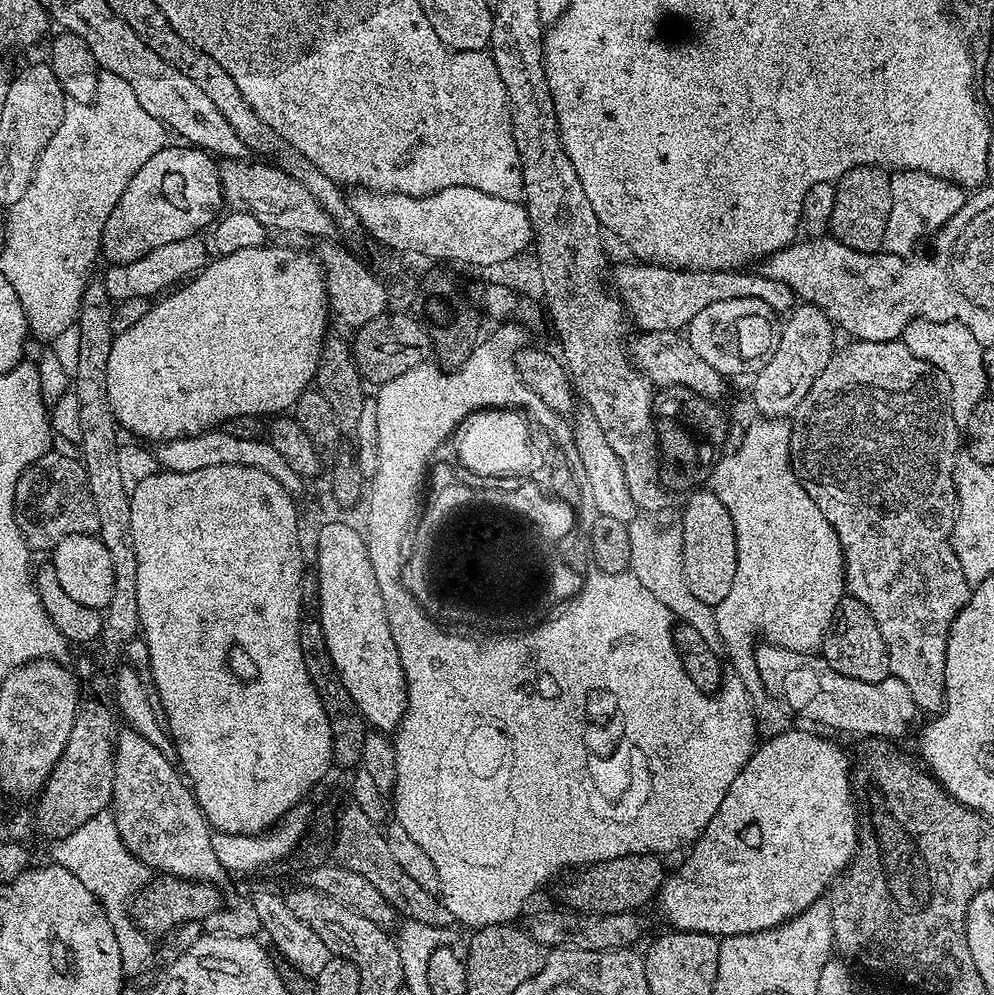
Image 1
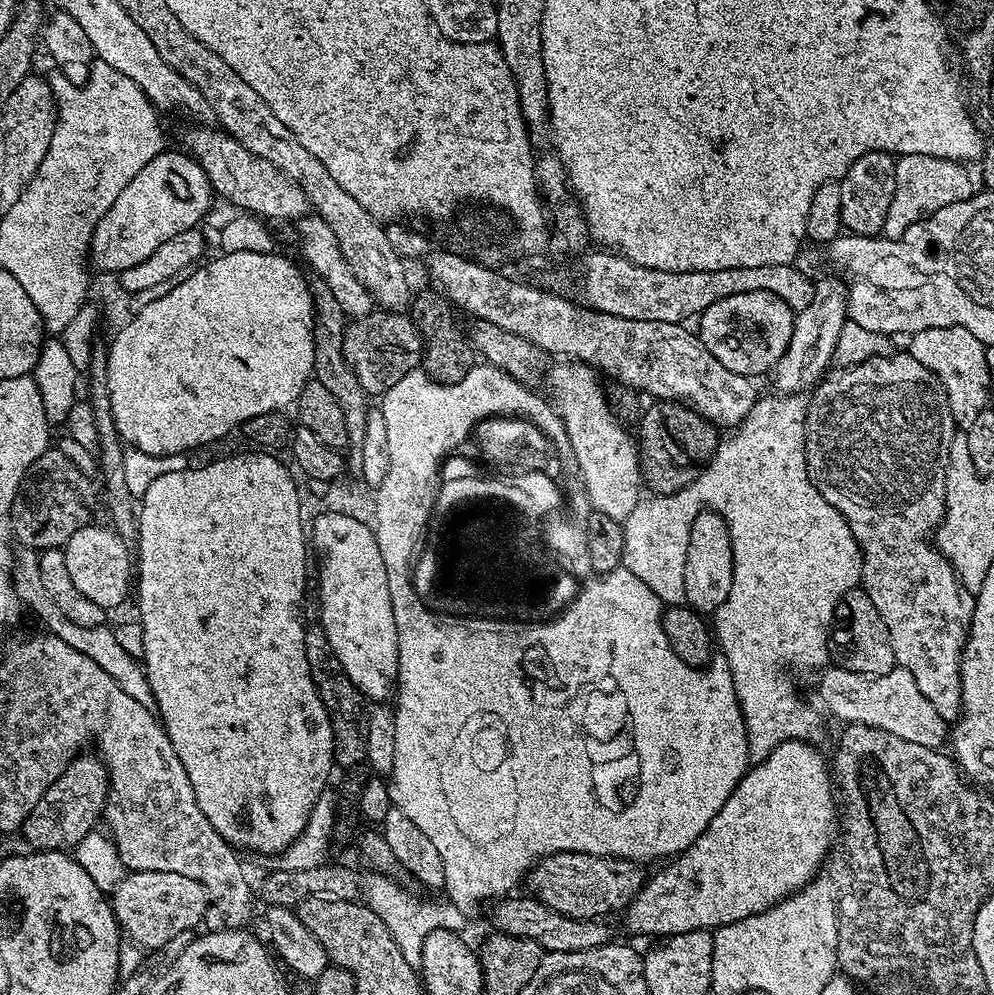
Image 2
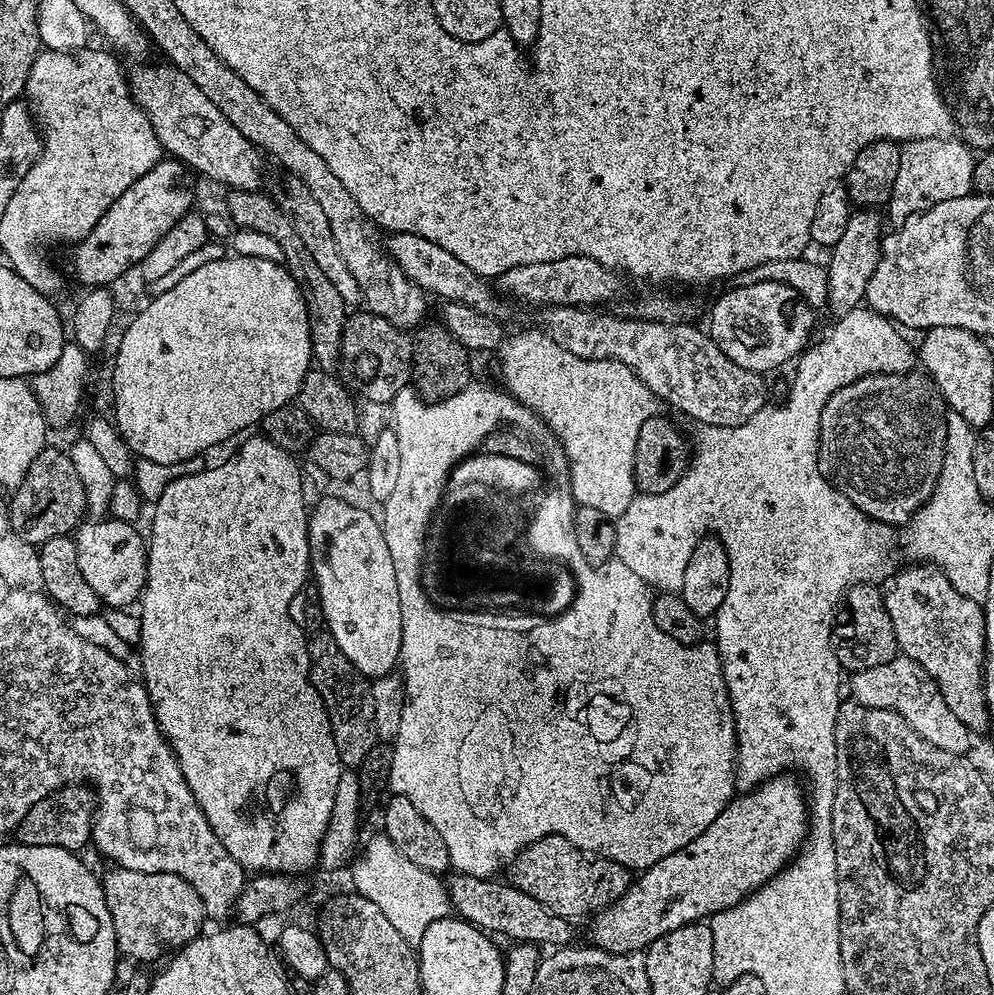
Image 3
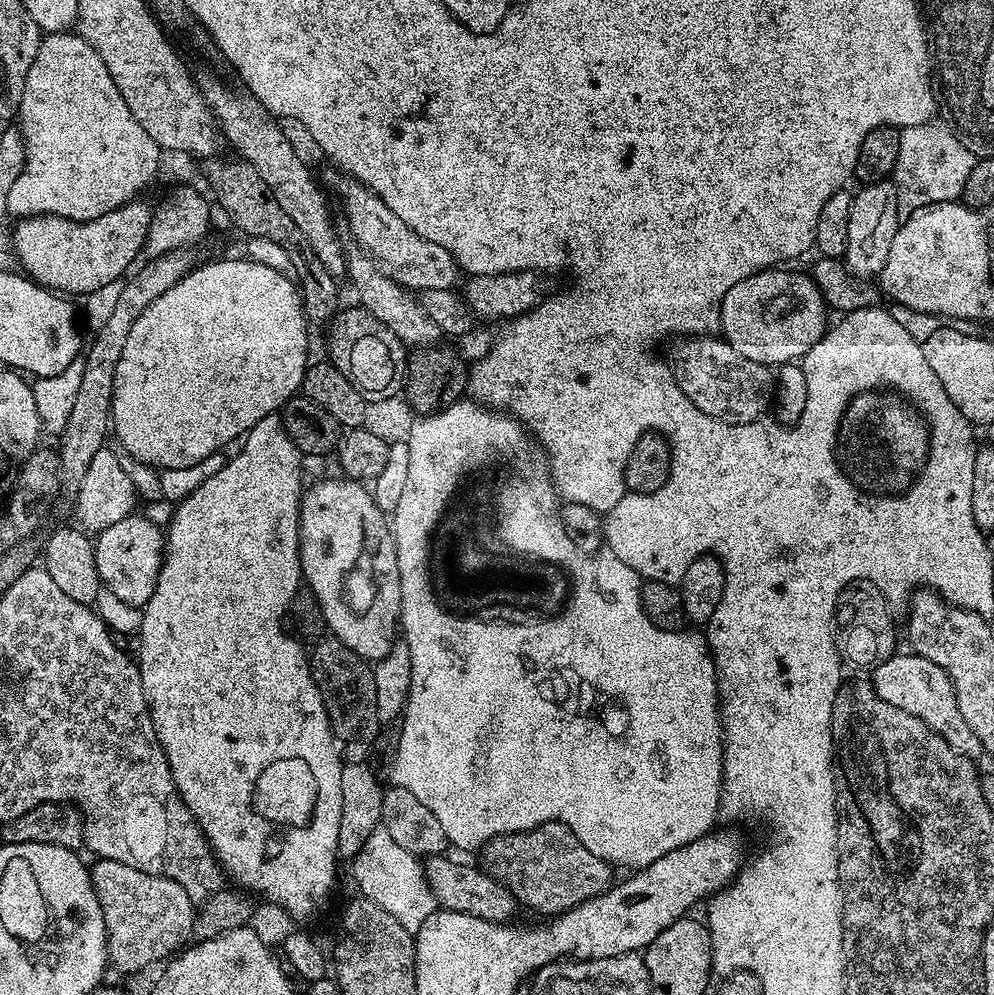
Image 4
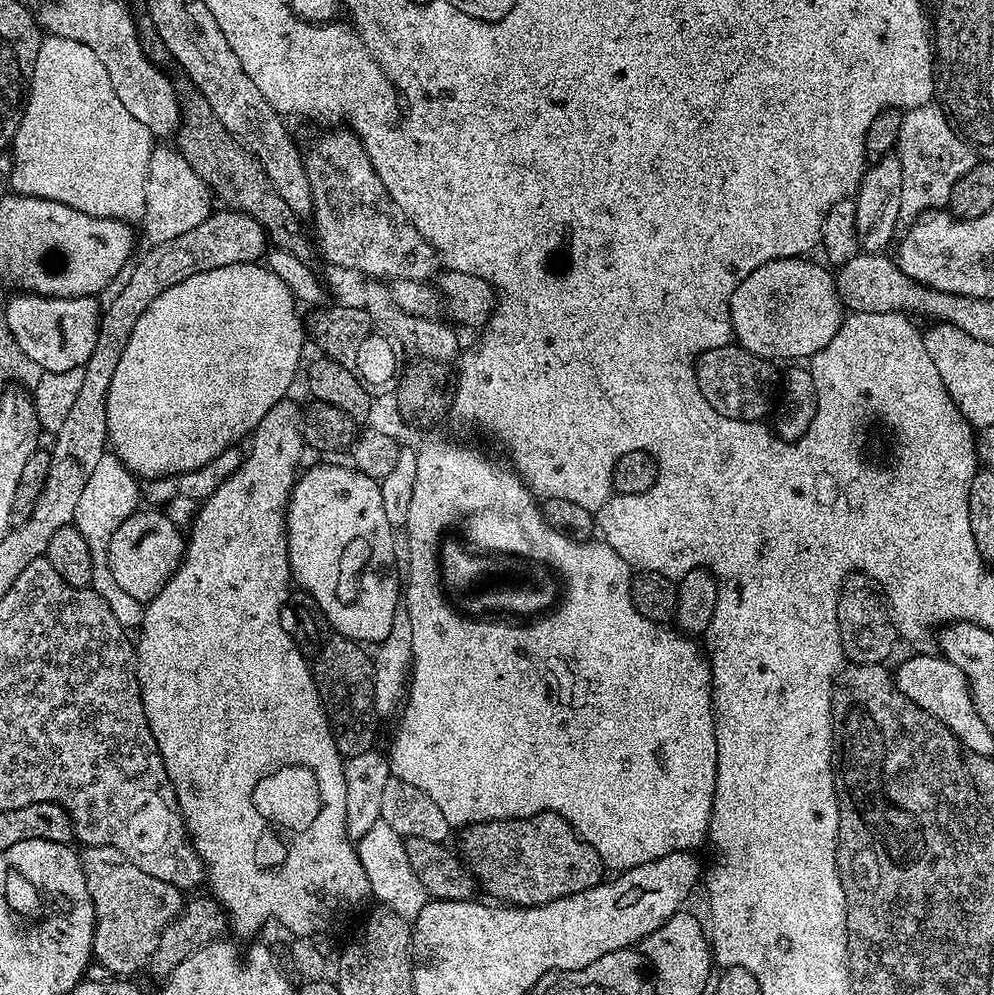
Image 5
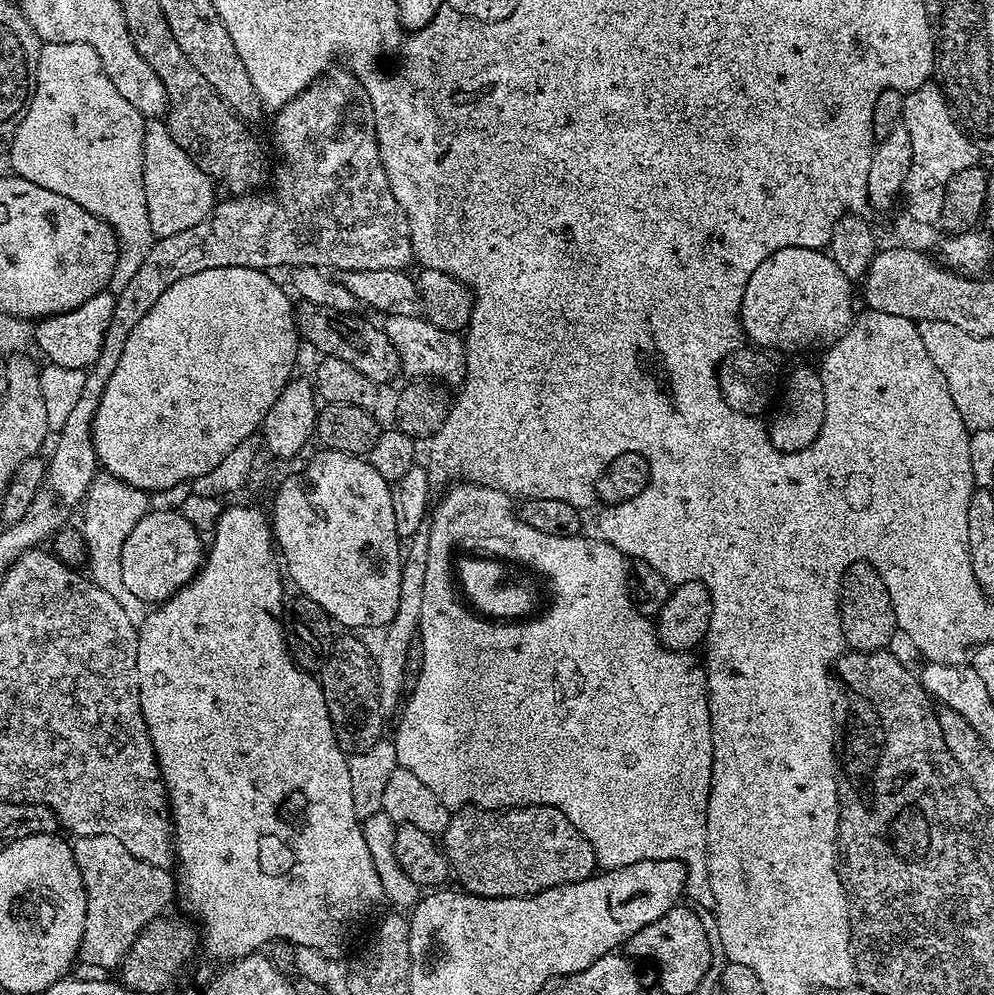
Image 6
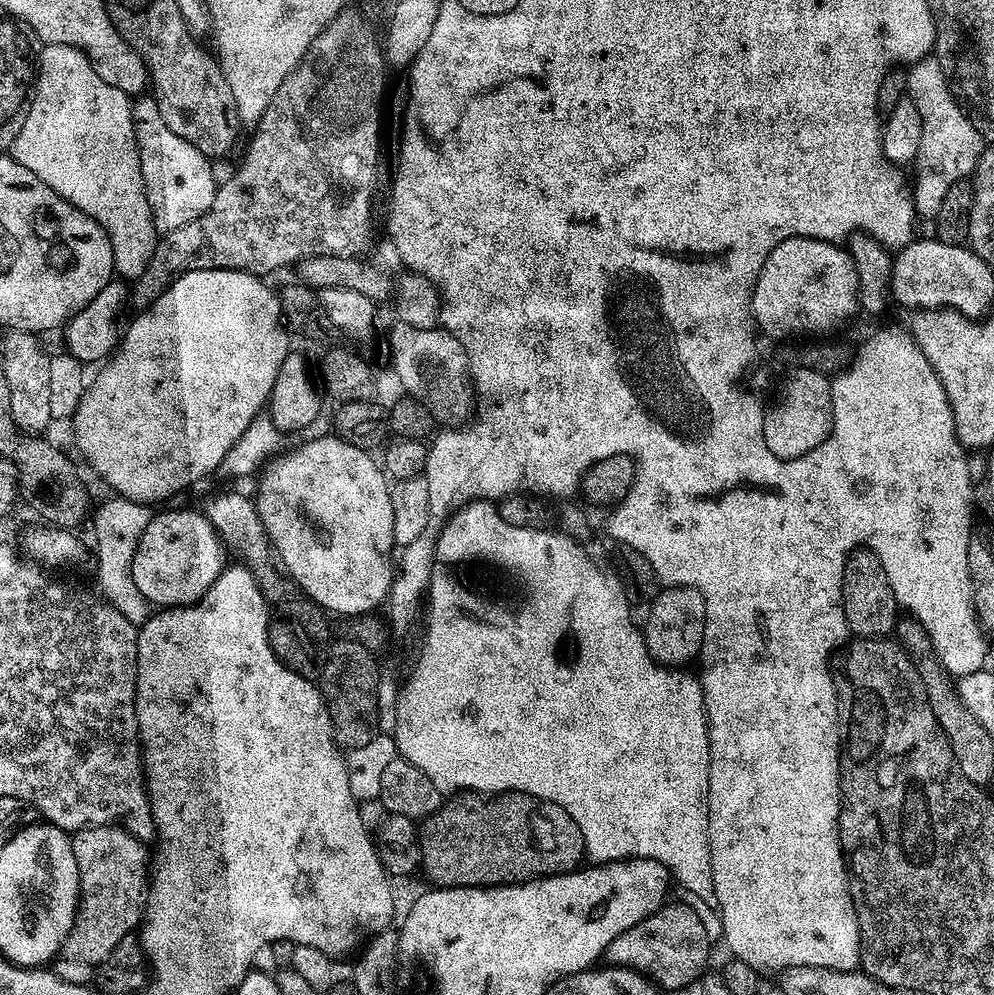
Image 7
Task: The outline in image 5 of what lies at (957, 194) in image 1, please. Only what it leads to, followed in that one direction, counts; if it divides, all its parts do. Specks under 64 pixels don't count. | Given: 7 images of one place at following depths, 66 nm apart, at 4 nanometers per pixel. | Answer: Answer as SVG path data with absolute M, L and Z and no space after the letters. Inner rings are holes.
M927 104L909 108L902 115L902 126L896 139L895 155L902 162L901 217L920 218L947 205L954 182L978 163L978 157L954 127L946 114L936 112Z

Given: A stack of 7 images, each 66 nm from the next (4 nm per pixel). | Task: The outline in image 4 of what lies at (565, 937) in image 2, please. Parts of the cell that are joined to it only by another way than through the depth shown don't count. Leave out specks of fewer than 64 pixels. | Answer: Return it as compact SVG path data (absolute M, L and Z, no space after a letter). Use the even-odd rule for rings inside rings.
M448 854L427 857L423 861L426 882L441 909L449 912L470 914L474 918L489 920L495 924L507 924L515 921L518 905L514 894L506 886L498 883L493 876L479 867L471 868L460 860L451 860Z

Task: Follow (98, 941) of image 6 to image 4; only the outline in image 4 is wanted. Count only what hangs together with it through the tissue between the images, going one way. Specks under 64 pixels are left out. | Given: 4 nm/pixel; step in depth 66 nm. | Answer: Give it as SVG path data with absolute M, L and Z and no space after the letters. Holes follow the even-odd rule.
M97 859L95 863L90 868L92 889L98 894L98 906L102 906L108 963L113 969L140 972L175 953L185 943L184 936L185 940L191 937L194 902L178 882L134 870L126 862Z

